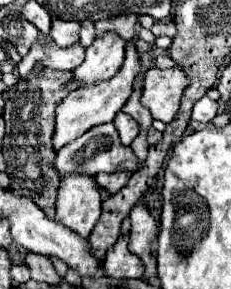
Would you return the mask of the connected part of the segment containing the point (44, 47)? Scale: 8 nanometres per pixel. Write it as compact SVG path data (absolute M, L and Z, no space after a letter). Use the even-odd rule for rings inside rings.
M39 33L37 43L29 47L29 53L21 59L17 71L21 77L31 73L35 65L45 65L59 71L75 71L83 63L83 59L85 59L85 49L81 43L59 47L53 41L49 41L49 35Z

